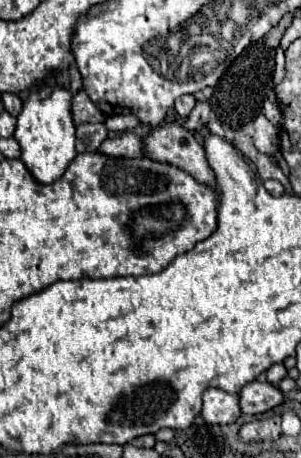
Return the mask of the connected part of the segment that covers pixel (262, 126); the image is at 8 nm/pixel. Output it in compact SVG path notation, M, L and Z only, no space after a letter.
M263 114L255 118L253 142L255 142L255 148L263 154L279 152L279 128L275 128Z

